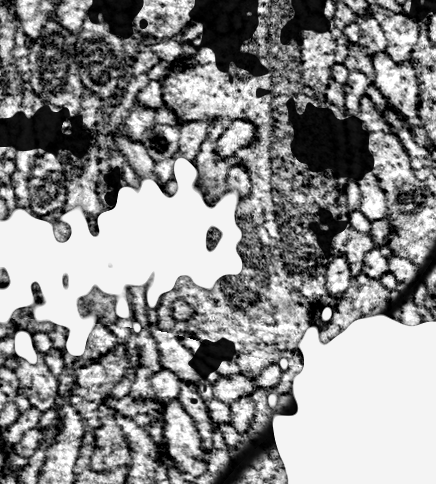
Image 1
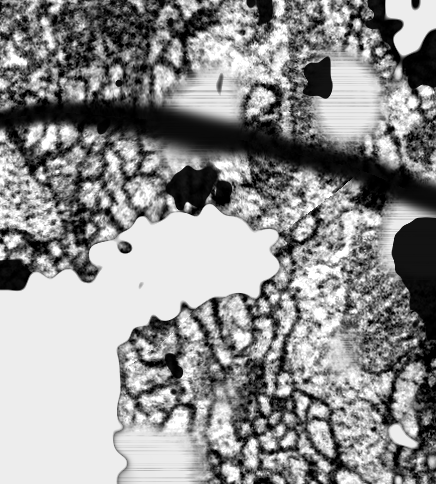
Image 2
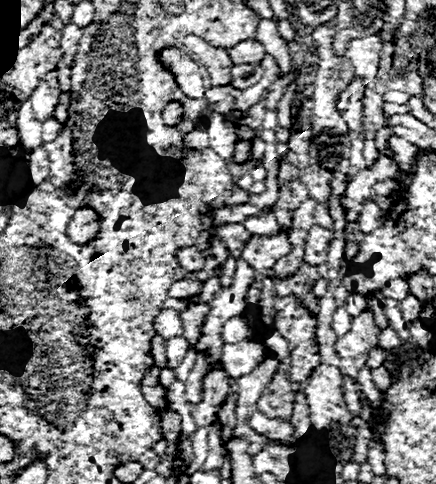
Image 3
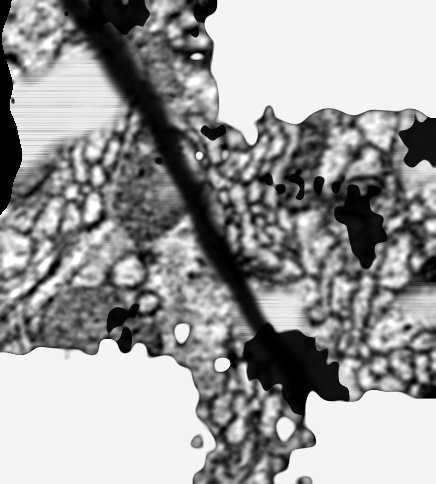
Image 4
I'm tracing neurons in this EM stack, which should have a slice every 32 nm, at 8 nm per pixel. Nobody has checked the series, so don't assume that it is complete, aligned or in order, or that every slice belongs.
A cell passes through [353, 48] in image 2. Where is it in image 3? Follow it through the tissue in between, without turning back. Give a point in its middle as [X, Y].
[83, 13]

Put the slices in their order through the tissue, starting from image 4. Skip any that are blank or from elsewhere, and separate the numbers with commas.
4, 3, 1, 2

